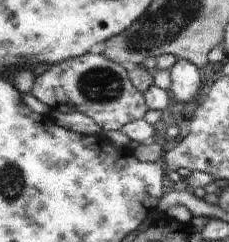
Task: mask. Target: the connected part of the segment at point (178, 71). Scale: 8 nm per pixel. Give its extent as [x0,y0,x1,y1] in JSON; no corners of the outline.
[169,58,201,104]

